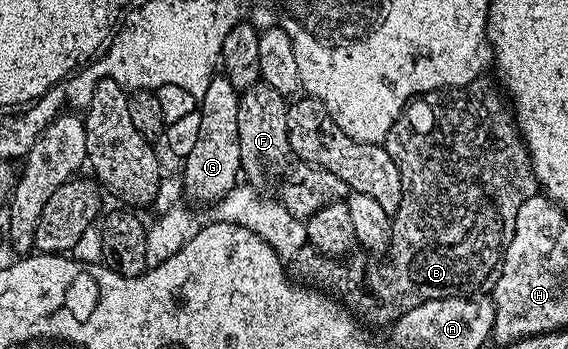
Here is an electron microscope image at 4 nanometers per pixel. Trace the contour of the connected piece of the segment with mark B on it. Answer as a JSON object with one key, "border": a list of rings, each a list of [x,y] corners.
{"border":[[[480,77],[469,81],[464,87],[449,87],[441,91],[429,91],[426,95],[420,95],[408,102],[403,112],[399,114],[399,120],[391,127],[387,135],[385,146],[389,157],[397,165],[401,173],[401,205],[393,212],[390,220],[391,243],[389,250],[389,262],[395,266],[395,275],[399,275],[399,287],[403,291],[411,291],[411,295],[419,295],[419,299],[444,299],[445,297],[475,297],[486,289],[494,288],[499,279],[499,264],[503,262],[503,255],[507,251],[509,241],[515,232],[515,218],[517,209],[529,197],[533,197],[539,190],[539,182],[531,168],[531,155],[527,151],[527,145],[523,142],[523,134],[519,132],[519,124],[515,122],[512,108],[508,100],[501,94],[494,78]]]}

